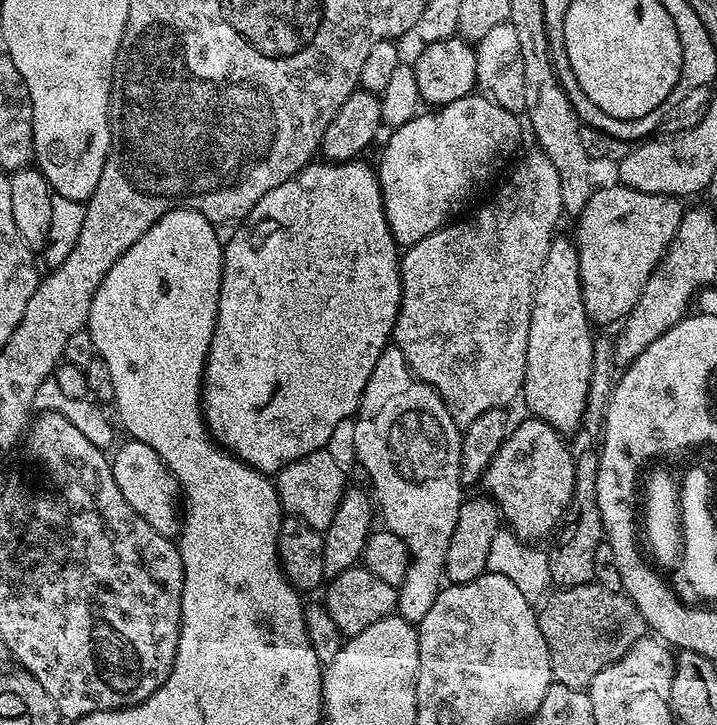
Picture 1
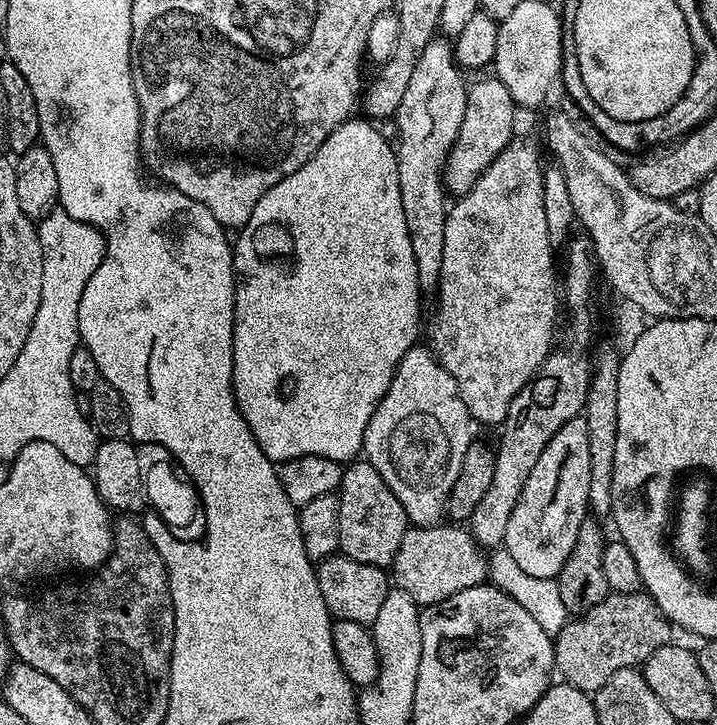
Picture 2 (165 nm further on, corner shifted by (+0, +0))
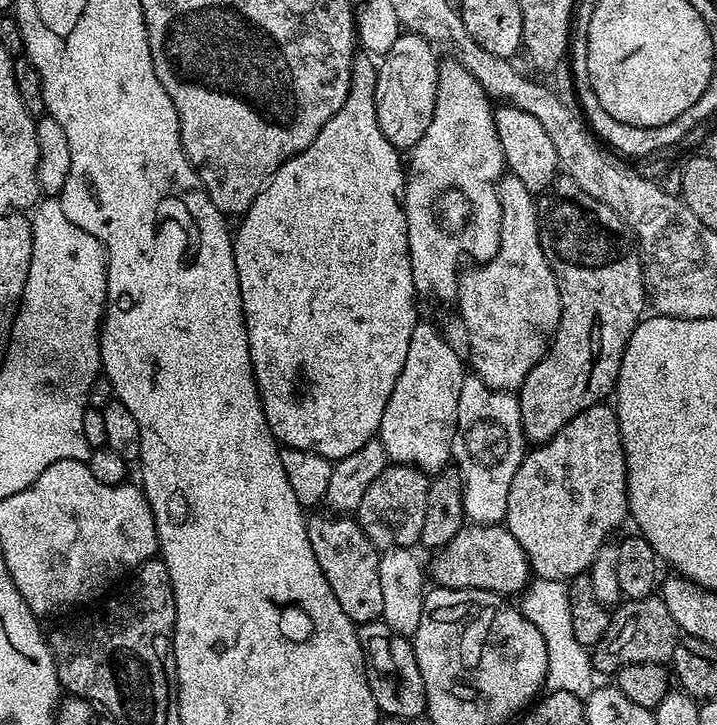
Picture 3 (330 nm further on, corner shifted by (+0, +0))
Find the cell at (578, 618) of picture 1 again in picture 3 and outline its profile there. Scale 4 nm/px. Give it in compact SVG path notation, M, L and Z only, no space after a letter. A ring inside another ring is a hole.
M653 594L641 600L625 599L611 613L608 621L606 634L600 639L599 647L612 648L616 656L608 656L604 664L609 670L620 667L622 661L641 664L642 662L654 662L655 664L667 665L672 659L676 642L678 639L678 629L674 618L670 618L670 610L666 610L663 600L659 595Z

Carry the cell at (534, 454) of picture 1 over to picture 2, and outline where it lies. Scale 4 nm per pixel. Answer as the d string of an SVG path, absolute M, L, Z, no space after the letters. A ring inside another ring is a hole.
M583 415L575 416L558 434L550 438L546 450L538 458L534 470L530 470L530 478L526 478L526 486L522 486L522 494L514 506L514 514L510 514L510 523L506 526L506 538L502 548L522 566L525 574L533 578L550 578L556 580L560 575L570 550L574 550L574 542L578 542L578 530L589 515L588 495L590 494L590 442L586 439L586 422Z

